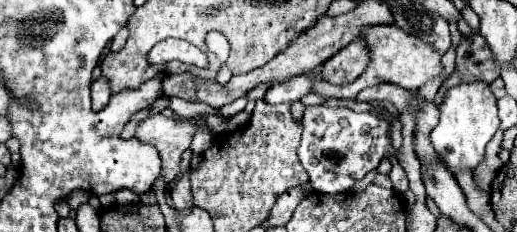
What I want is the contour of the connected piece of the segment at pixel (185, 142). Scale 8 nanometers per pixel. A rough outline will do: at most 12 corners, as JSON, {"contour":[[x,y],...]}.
{"contour":[[150,115],[138,123],[136,139],[162,157],[162,179],[180,173],[182,153],[204,117]]}

